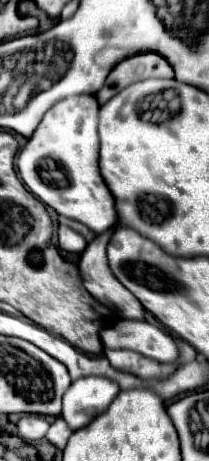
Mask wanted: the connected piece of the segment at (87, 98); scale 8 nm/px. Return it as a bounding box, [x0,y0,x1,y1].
[21,95,117,233]

